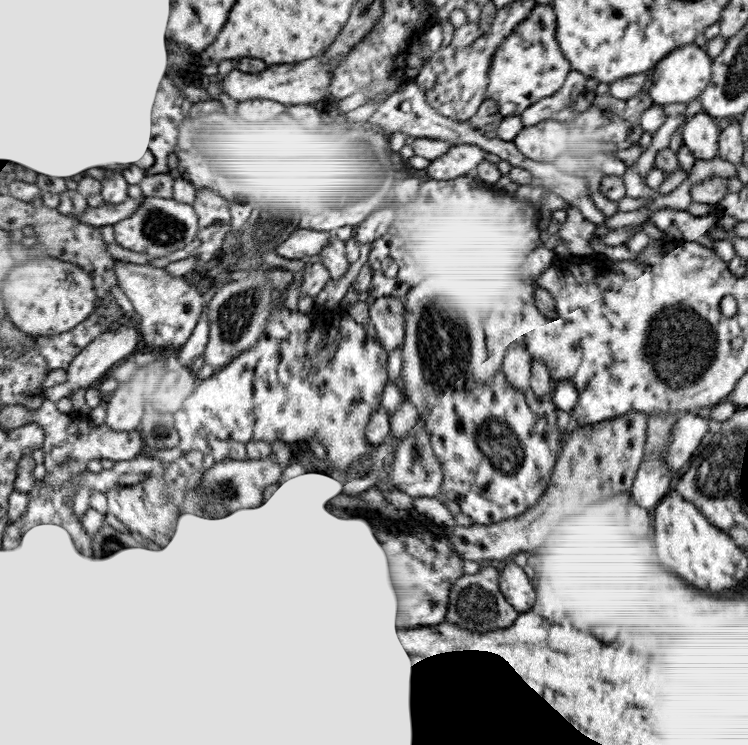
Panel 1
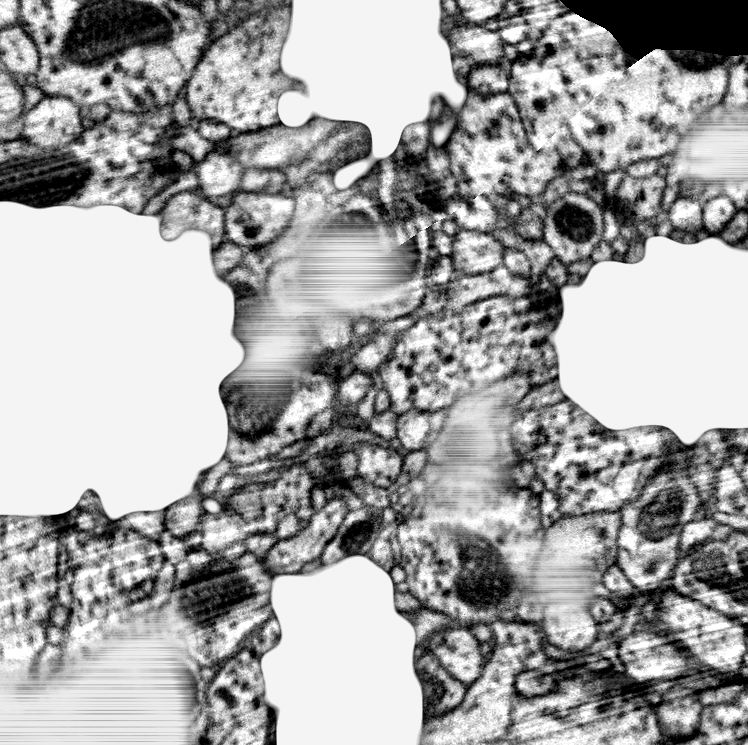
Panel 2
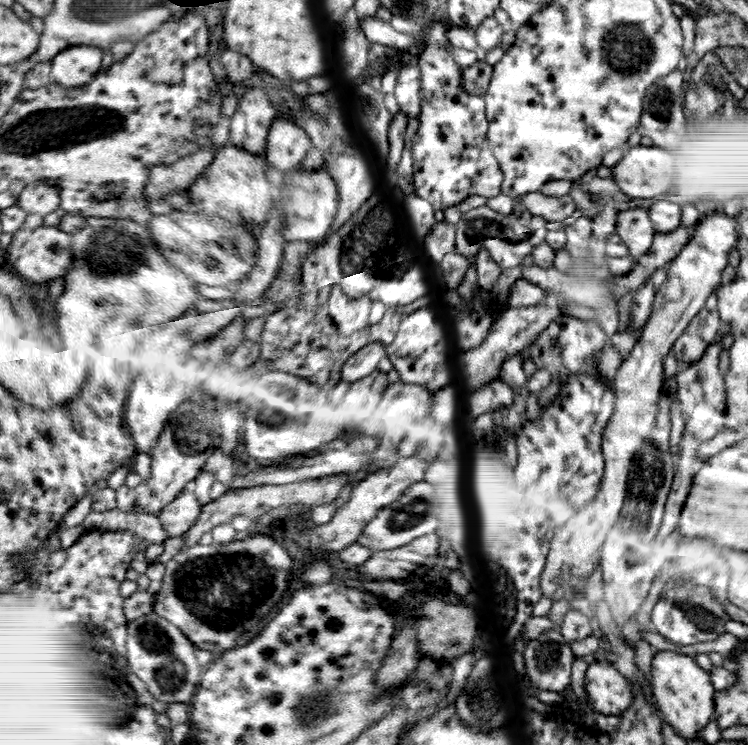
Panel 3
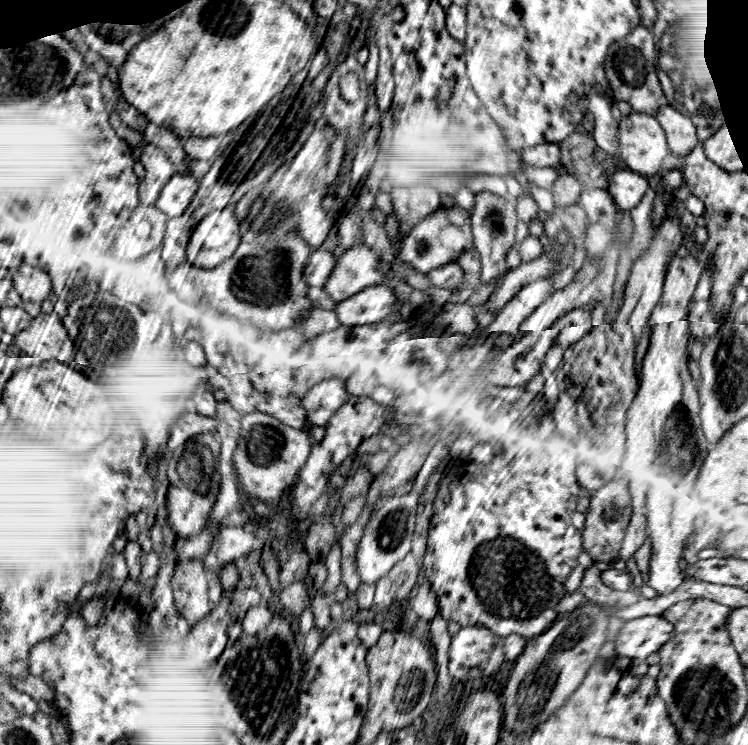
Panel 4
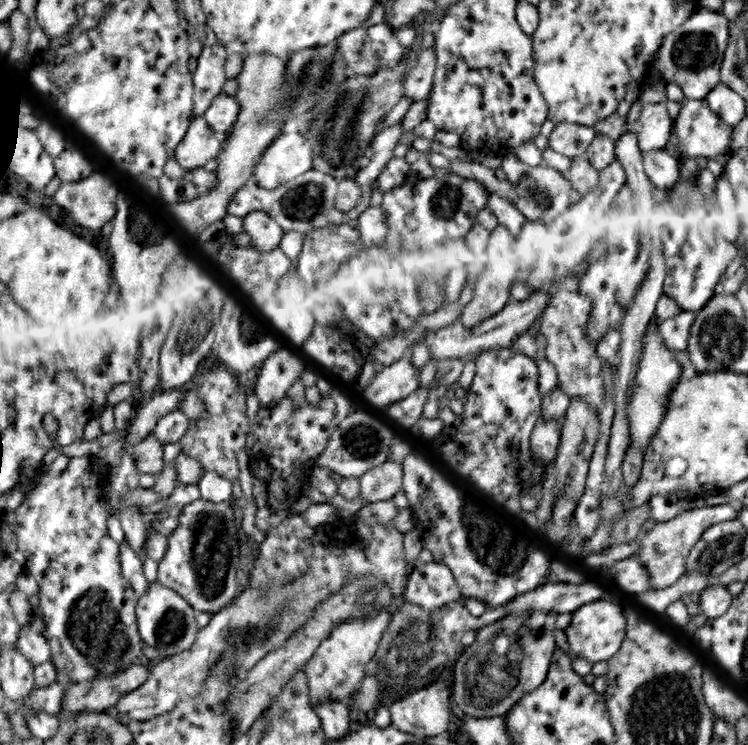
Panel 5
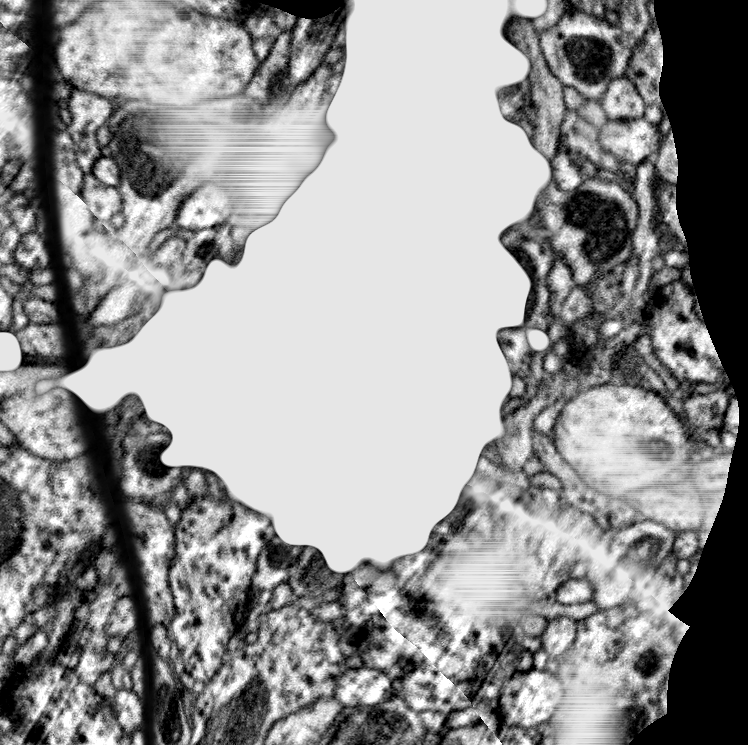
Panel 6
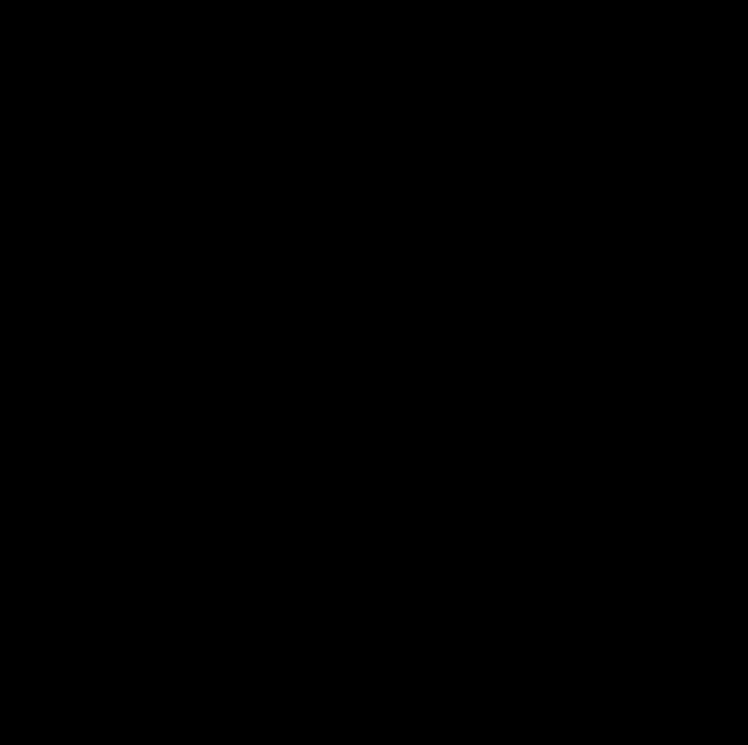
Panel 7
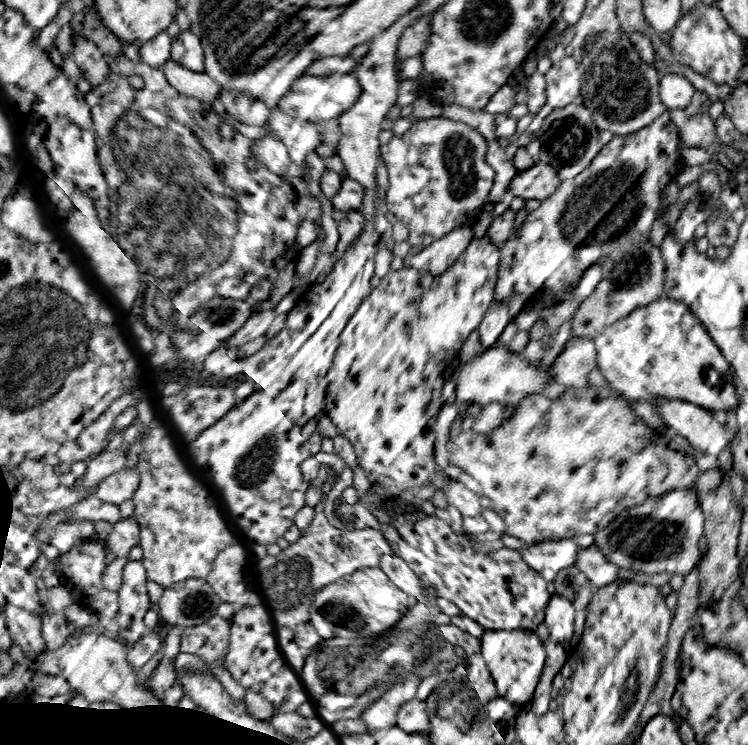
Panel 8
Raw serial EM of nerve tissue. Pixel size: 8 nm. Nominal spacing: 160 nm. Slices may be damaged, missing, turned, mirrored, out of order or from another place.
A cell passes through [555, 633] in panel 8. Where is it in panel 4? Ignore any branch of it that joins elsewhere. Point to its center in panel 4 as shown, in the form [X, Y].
[666, 452]

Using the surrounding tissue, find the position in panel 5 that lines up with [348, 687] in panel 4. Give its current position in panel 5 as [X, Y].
[298, 569]

